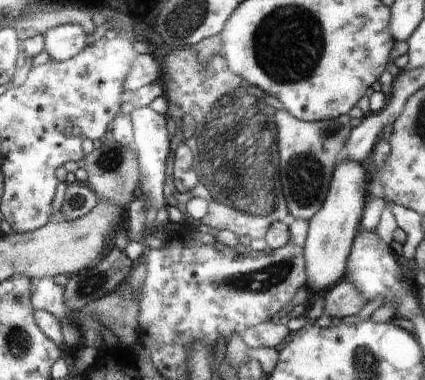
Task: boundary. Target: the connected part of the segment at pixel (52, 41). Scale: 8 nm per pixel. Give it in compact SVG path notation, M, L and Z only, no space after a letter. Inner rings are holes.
M78 24L51 27L42 35L44 51L56 61L76 57L87 46L87 36Z

